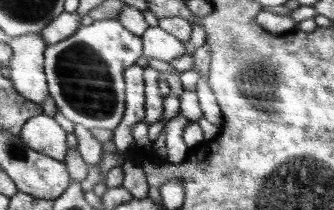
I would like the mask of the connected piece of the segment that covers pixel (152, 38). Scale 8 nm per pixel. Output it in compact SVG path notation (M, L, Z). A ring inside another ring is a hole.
M159 25L148 26L142 37L142 44L144 56L147 59L149 57L158 58L169 63L173 58L185 55L185 47L182 42L160 28Z

